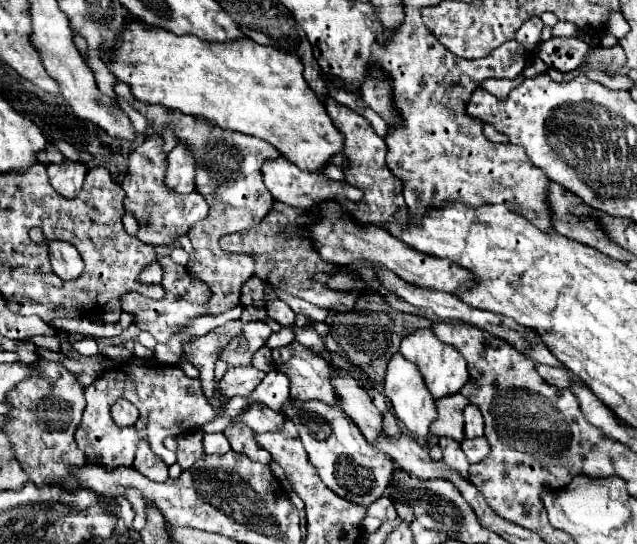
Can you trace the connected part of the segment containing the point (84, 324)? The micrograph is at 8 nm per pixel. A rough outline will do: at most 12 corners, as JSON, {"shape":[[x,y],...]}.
{"shape":[[87,317],[56,318],[52,327],[97,338],[115,337],[118,323],[98,325]]}

